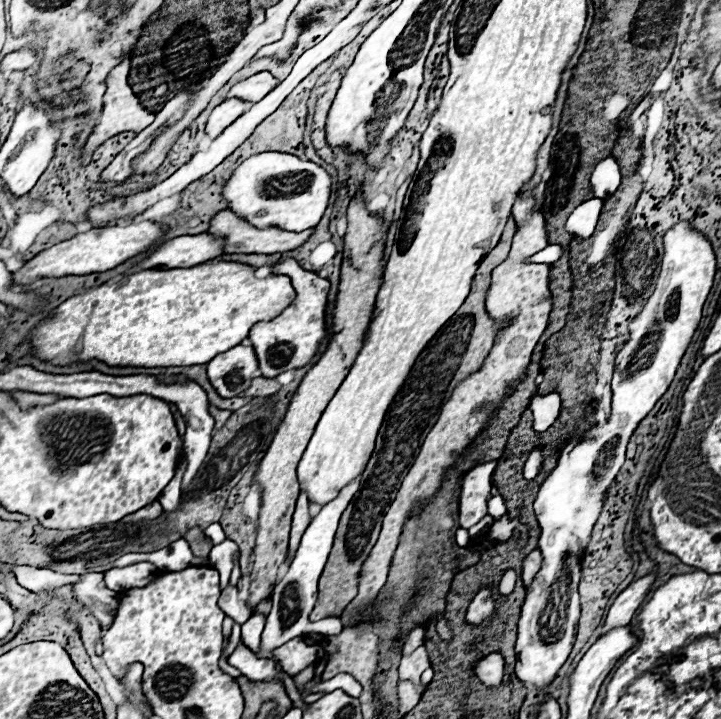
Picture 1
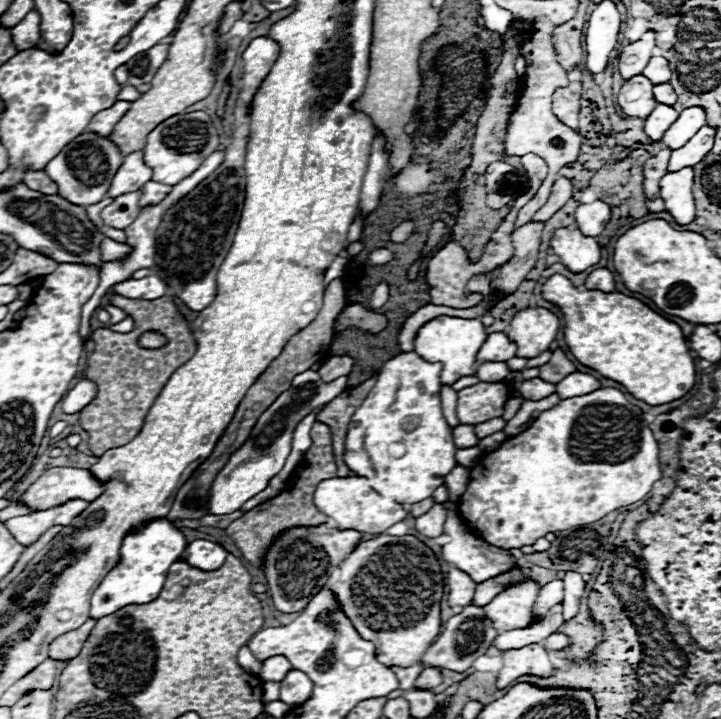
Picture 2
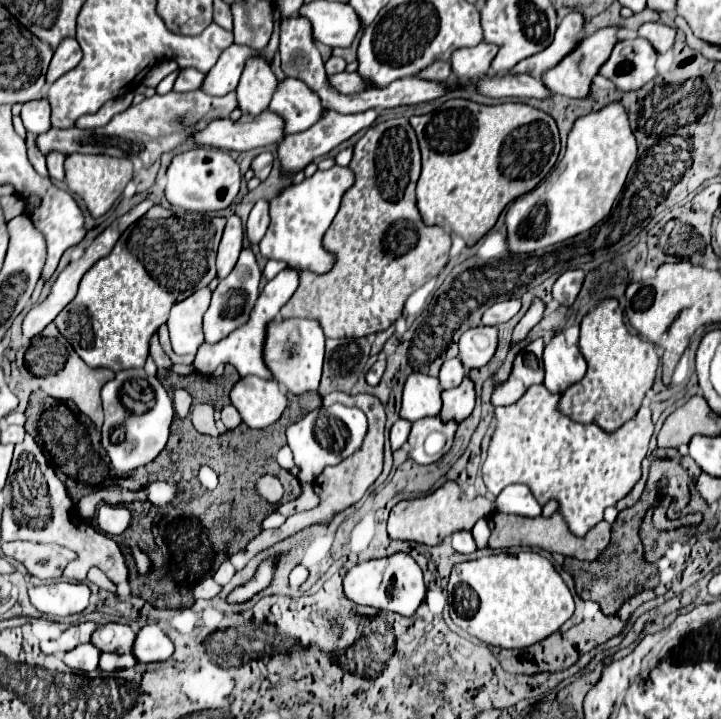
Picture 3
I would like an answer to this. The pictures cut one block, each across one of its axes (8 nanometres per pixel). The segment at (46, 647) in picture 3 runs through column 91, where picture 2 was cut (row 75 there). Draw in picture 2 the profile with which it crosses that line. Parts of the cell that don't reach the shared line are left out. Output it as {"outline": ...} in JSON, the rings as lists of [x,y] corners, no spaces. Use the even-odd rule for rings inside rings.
{"outline":[[[648,30],[638,42],[628,44],[620,58],[618,58],[618,66],[620,66],[620,74],[624,80],[634,78],[634,74],[642,74],[642,70],[646,68],[646,62],[654,56],[654,44],[656,34],[652,30]]]}

